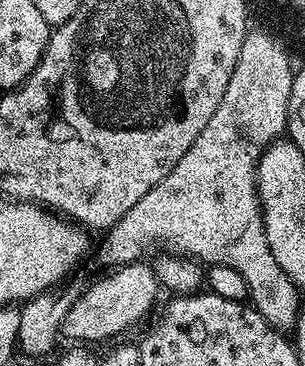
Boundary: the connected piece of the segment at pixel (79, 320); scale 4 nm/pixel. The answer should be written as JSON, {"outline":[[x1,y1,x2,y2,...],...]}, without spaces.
{"outline":[[150,262,125,263,108,271,111,272,104,279,89,284,87,288,84,286,69,313,65,313,61,328,64,340,75,339,71,341,79,345,103,343,139,322,150,311,155,298,161,295,154,266]]}

